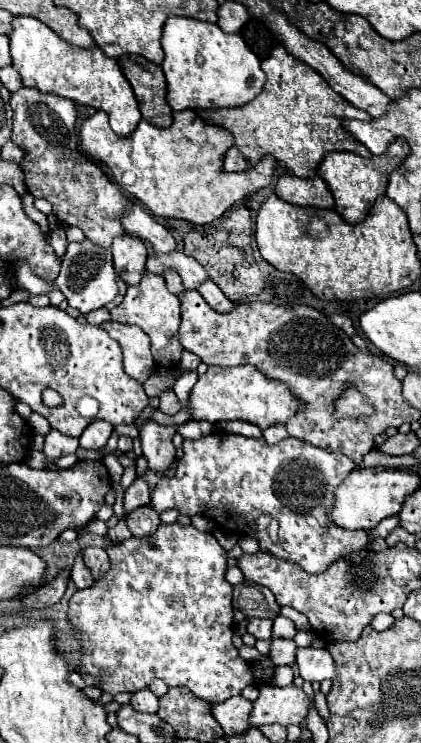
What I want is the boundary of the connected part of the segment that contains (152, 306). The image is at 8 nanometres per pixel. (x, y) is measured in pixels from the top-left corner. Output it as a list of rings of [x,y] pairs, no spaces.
[[[146,271],[142,275],[140,285],[136,287],[128,287],[124,301],[110,309],[110,319],[118,321],[118,323],[126,323],[126,325],[138,325],[148,337],[150,337],[150,347],[152,347],[152,355],[154,355],[154,363],[158,367],[164,369],[176,369],[180,363],[180,355],[182,355],[182,345],[178,341],[178,325],[180,325],[180,301],[176,295],[172,295],[166,289],[166,283],[162,279],[162,275],[154,275],[150,271]]]

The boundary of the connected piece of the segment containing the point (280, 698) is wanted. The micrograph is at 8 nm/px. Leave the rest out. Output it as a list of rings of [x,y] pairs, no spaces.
[[[258,685],[258,689],[260,689],[260,697],[254,701],[254,709],[250,715],[254,727],[266,723],[302,725],[306,721],[310,707],[314,705],[314,701],[296,685],[288,685],[288,687]]]

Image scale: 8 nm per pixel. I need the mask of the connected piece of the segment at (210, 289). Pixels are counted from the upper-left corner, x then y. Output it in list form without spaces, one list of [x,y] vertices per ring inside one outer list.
[[[210,279],[198,287],[198,293],[200,293],[200,295],[206,299],[206,303],[208,303],[214,311],[218,311],[218,313],[230,313],[232,307],[234,307],[234,303],[232,303],[232,301],[220,291],[220,287],[218,287],[216,283],[212,283]]]

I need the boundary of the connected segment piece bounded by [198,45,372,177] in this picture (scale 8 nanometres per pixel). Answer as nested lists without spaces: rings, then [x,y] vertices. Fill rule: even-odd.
[[[282,45],[274,47],[270,57],[266,57],[262,61],[262,71],[266,73],[268,81],[262,89],[262,93],[252,99],[250,103],[236,107],[236,109],[212,109],[212,111],[198,111],[198,115],[214,125],[220,125],[228,131],[232,131],[236,143],[234,147],[226,153],[224,157],[224,169],[226,171],[246,171],[250,167],[254,167],[262,157],[272,155],[278,161],[286,163],[286,167],[296,175],[296,177],[312,177],[318,171],[318,165],[322,163],[322,159],[332,153],[332,151],[348,151],[348,153],[356,153],[360,157],[372,157],[372,153],[360,143],[356,141],[342,125],[344,119],[358,119],[358,121],[370,121],[372,117],[360,109],[356,109],[354,105],[350,105],[346,99],[342,99],[342,95],[338,95],[336,91],[332,91],[332,87],[326,83],[324,77],[320,77],[318,71],[314,71],[312,67],[308,67],[306,63],[302,63],[300,59],[292,57]]]

